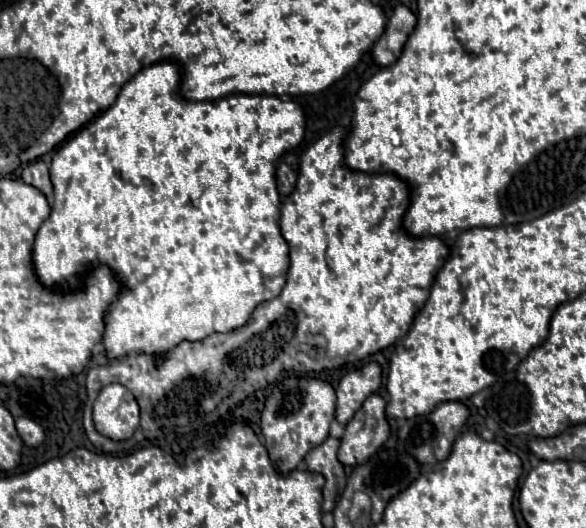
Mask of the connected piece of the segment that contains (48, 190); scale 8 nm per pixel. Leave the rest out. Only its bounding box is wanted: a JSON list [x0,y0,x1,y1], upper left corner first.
[22,160,52,200]

